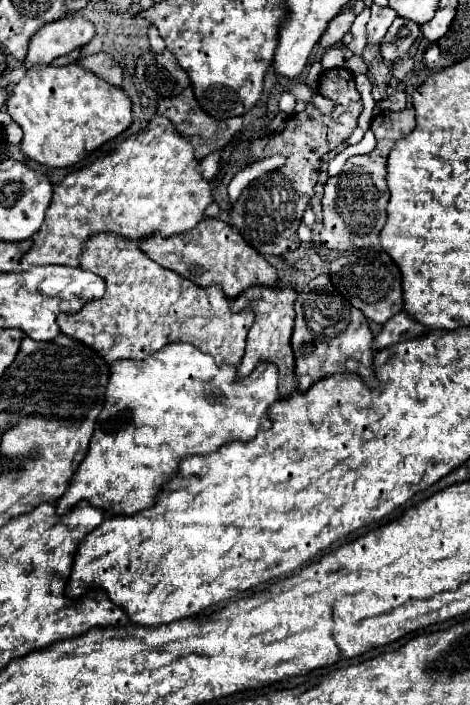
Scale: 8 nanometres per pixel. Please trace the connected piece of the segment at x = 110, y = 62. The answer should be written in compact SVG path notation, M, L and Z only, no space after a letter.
M97 53L97 55L83 57L83 59L79 59L79 65L93 71L97 77L105 79L107 83L113 83L115 87L121 87L123 71L121 71L119 63L113 57L109 57L107 53Z

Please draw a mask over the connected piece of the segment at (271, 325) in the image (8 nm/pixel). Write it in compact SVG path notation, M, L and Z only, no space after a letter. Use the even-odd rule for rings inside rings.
M277 285L277 289L267 289L267 287L253 287L243 291L237 299L231 301L231 309L233 311L241 311L241 309L251 309L255 313L255 321L253 327L249 329L247 335L247 345L245 345L245 355L243 361L237 369L237 379L247 377L261 361L269 361L273 365L277 365L279 369L279 393L281 399L289 397L293 391L299 389L297 379L295 379L295 359L293 359L293 351L291 351L291 331L293 331L293 319L295 319L295 291L293 289L281 289L281 285Z

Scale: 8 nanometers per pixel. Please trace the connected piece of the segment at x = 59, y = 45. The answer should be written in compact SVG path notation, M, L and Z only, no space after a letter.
M69 15L53 23L45 23L29 39L27 59L21 69L11 71L9 75L11 83L17 83L25 75L29 65L51 63L57 57L69 55L71 51L85 47L93 37L95 37L95 25L81 15Z

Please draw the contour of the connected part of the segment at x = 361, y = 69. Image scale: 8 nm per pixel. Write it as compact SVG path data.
M353 55L350 59L346 60L344 68L351 71L354 76L358 74L365 74L368 70L363 58L359 57L359 55Z

